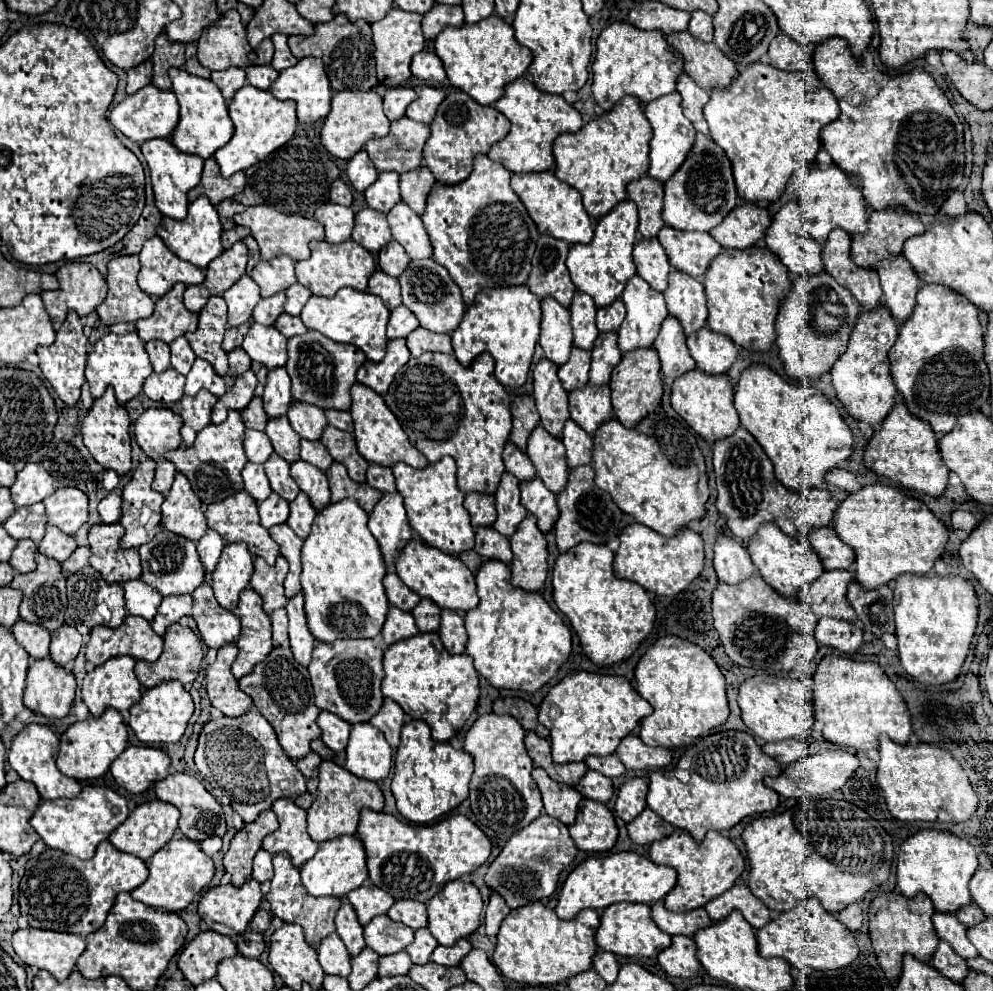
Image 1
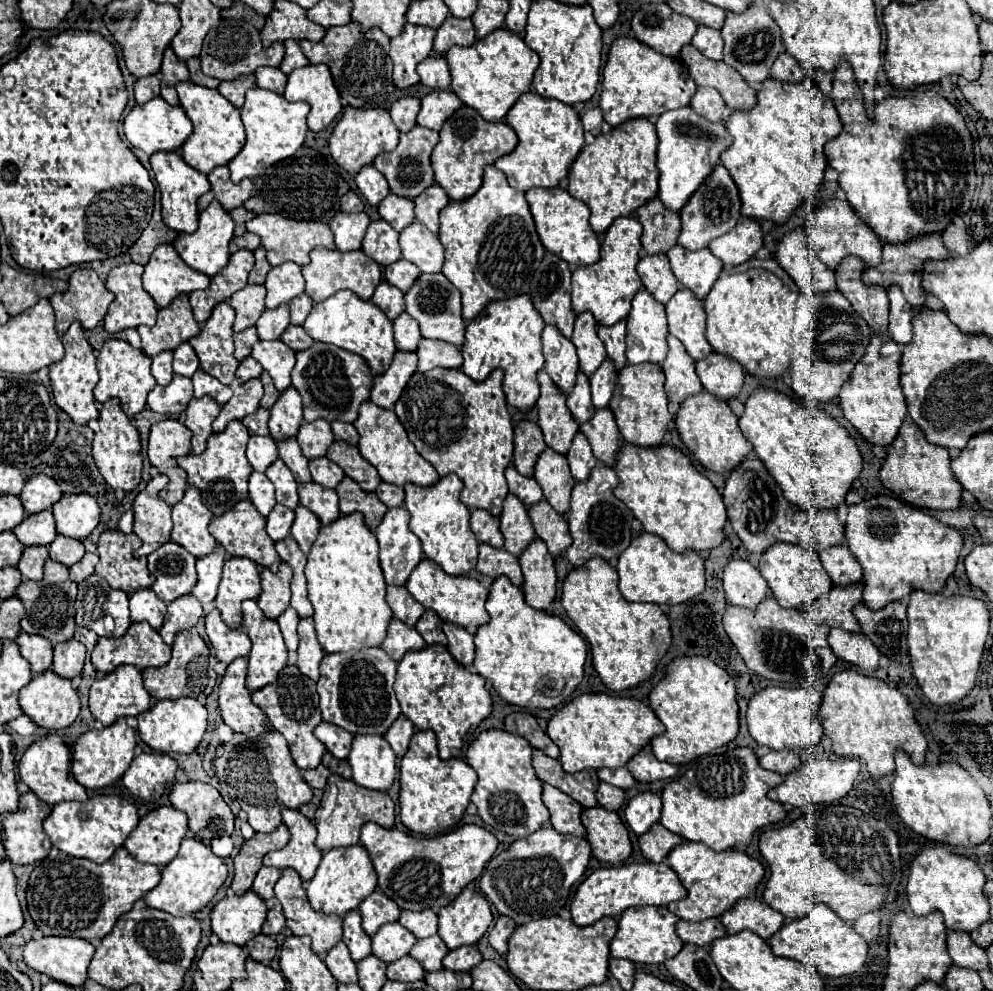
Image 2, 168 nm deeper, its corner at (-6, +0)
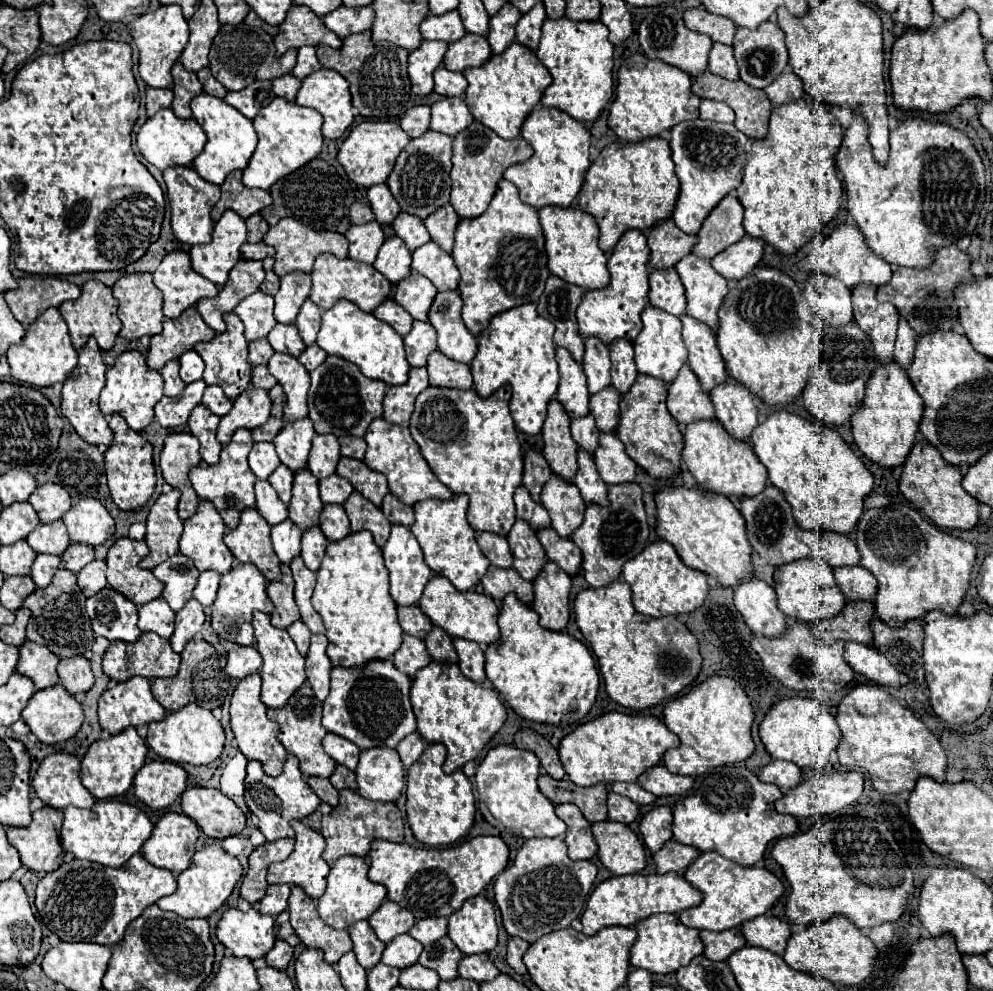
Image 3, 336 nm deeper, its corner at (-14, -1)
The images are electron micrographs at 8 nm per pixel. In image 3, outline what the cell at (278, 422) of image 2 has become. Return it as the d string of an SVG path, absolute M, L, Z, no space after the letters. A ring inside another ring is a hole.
M310 418L288 422L274 438L274 446L276 446L276 454L280 462L288 466L292 472L304 470L314 434L316 432L312 428Z

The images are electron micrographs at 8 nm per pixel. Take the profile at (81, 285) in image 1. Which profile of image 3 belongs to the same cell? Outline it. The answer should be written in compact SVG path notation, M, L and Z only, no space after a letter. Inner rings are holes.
M88 280L82 286L82 294L80 294L78 300L64 302L60 306L62 318L66 320L66 324L70 328L70 336L72 336L74 348L80 350L88 342L88 338L94 336L102 350L112 350L112 346L116 342L116 336L118 336L118 332L122 328L120 320L116 316L116 310L118 310L118 304L116 304L116 298L112 296L112 290L108 286L104 286L102 282L98 282L98 280Z

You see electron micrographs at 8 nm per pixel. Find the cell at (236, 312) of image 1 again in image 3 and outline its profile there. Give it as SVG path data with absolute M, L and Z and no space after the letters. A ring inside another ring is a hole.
M260 290L250 294L248 298L244 298L234 308L234 312L244 322L244 336L248 338L248 342L266 338L270 328L276 326L272 310L274 310L274 298Z

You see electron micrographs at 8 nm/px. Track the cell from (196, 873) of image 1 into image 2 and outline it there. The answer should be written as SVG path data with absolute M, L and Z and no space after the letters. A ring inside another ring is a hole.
M184 839L180 845L178 855L172 859L172 863L162 867L162 879L160 883L148 891L142 899L148 903L148 907L162 909L174 917L184 917L190 913L200 911L208 901L216 895L220 885L226 881L228 869L220 857L216 857L210 847L206 847L198 839Z

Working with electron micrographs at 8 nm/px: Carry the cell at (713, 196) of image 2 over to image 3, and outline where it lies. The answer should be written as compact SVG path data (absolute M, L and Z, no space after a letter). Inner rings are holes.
M726 196L704 220L702 230L698 232L698 244L694 248L694 256L712 260L724 248L736 244L744 238L742 228L744 208L736 196Z

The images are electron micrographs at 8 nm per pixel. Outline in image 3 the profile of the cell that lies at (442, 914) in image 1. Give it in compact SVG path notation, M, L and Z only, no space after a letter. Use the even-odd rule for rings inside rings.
M474 896L448 918L448 936L464 954L484 954L498 944L494 906L484 896Z

